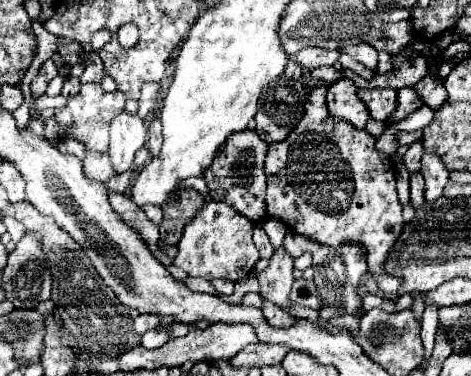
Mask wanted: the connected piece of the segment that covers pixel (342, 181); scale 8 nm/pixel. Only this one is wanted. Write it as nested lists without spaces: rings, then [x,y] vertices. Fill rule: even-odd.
[[[326,84],[314,86],[304,104],[304,116],[296,124],[296,128],[282,142],[274,142],[268,148],[264,172],[266,172],[266,206],[268,214],[280,222],[284,222],[290,230],[308,236],[310,240],[326,246],[340,246],[344,242],[356,242],[366,248],[368,270],[376,278],[380,290],[388,298],[396,298],[400,288],[400,278],[392,278],[384,274],[384,262],[398,240],[404,220],[402,220],[402,204],[396,194],[396,172],[390,156],[378,152],[376,138],[366,130],[358,130],[346,120],[334,120],[326,108]]]

